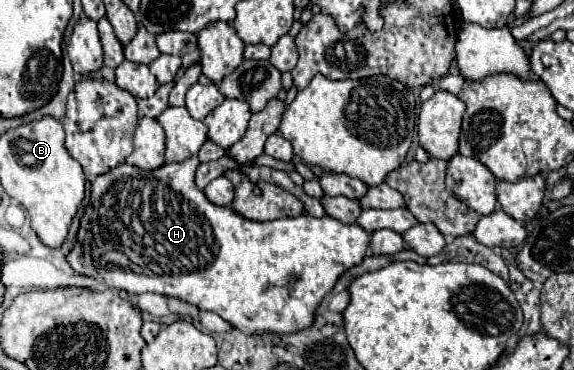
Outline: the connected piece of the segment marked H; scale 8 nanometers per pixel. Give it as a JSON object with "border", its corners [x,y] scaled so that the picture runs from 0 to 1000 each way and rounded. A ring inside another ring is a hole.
{"border":[[[329,424],[315,441],[287,441],[284,451],[270,457],[270,462],[246,462],[242,451],[232,446],[207,446],[204,457],[172,473],[162,495],[159,495],[159,538],[152,554],[152,570],[141,592],[141,619],[134,635],[134,662],[127,668],[127,678],[120,684],[120,711],[124,722],[138,738],[138,743],[152,743],[152,749],[176,749],[183,754],[183,765],[190,776],[200,781],[214,781],[225,792],[280,792],[291,803],[308,803],[315,814],[326,814],[333,824],[340,824],[350,841],[371,841],[382,857],[389,857],[395,873],[402,873],[409,889],[423,895],[427,905],[458,905],[458,900],[517,900],[524,889],[535,889],[545,873],[549,841],[556,830],[556,819],[563,814],[563,803],[584,776],[587,754],[611,722],[625,716],[632,705],[632,695],[639,689],[639,662],[643,662],[643,630],[625,614],[625,608],[598,608],[594,597],[566,581],[559,592],[538,586],[538,581],[521,581],[521,586],[493,586],[493,592],[476,592],[476,597],[462,597],[462,603],[448,603],[448,597],[434,597],[420,581],[413,581],[402,559],[382,559],[371,554],[354,516],[347,516],[340,505],[340,457],[347,446],[343,424]]]}

